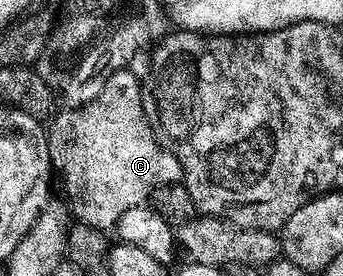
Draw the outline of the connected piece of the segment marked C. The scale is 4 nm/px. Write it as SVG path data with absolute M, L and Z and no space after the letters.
M130 69L115 71L93 101L63 109L46 128L51 170L63 182L67 203L78 222L106 232L123 213L144 206L161 185L182 183L183 170L155 139L143 108L141 81Z

